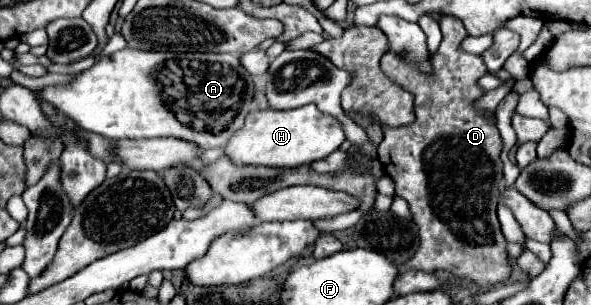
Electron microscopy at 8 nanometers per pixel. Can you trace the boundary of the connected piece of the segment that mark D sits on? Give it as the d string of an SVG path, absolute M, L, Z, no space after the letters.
M441 16L439 26L443 32L443 40L433 54L431 60L431 76L423 76L423 72L415 72L411 64L403 64L395 52L385 52L381 58L383 72L409 90L415 96L415 122L409 126L383 126L384 138L379 144L377 156L383 164L385 172L395 182L395 194L405 198L411 210L413 220L419 224L419 250L417 254L401 266L401 272L407 268L419 270L449 270L459 278L467 278L481 288L505 284L513 272L507 256L507 240L501 234L501 224L497 220L497 204L501 198L501 184L503 184L503 162L501 150L503 140L497 130L497 118L493 114L477 110L473 104L479 100L485 90L477 86L477 80L487 74L487 66L481 56L467 54L461 50L461 42L467 38L467 30L463 28L461 20L455 16Z

